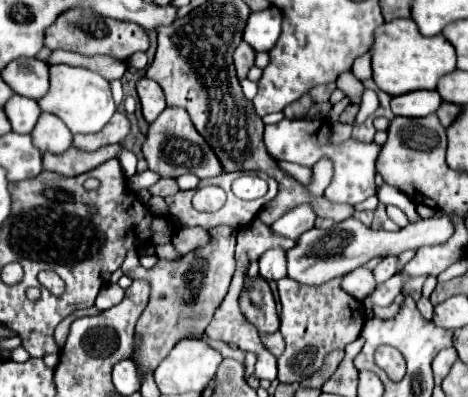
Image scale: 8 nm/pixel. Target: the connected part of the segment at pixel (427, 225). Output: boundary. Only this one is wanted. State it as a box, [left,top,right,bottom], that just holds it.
[286,216,452,284]

